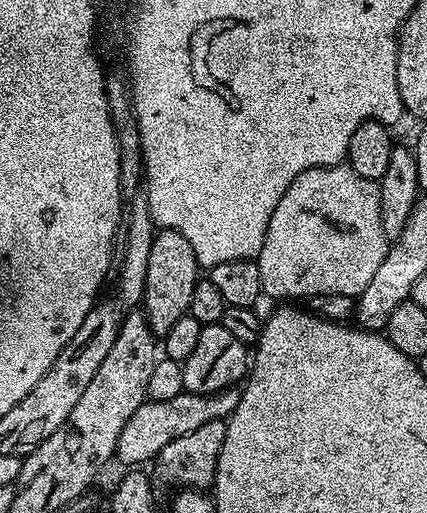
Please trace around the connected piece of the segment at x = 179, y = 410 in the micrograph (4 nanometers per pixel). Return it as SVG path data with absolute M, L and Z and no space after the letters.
M228 387L214 395L193 395L190 391L182 391L179 397L171 397L171 401L155 401L149 399L141 403L135 413L131 413L131 421L123 425L123 433L117 438L116 458L122 459L125 465L145 465L148 461L156 460L163 445L175 441L175 437L183 437L199 429L199 425L207 425L207 421L228 420L235 405L239 405L240 390Z

